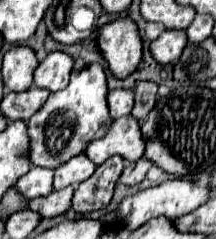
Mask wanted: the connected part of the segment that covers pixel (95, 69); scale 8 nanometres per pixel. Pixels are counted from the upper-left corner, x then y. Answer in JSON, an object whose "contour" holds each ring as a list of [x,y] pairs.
{"contour":[[[91,63],[77,73],[71,73],[69,85],[51,93],[45,105],[27,123],[31,137],[31,163],[55,169],[71,157],[83,153],[89,141],[103,137],[113,123],[113,117],[109,117],[107,93],[107,77],[101,63]]]}

